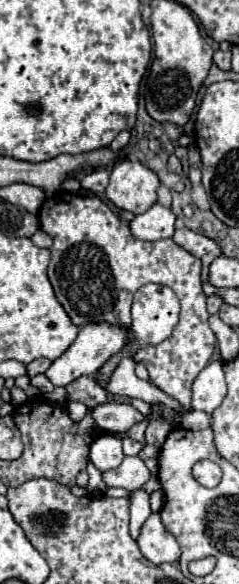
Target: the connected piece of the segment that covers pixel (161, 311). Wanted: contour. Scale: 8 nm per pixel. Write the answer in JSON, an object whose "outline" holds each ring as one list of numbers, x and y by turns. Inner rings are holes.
{"outline":[[146,283,142,285,136,293,134,293,134,303,131,307,131,328,130,339,128,343,120,349,120,353,114,353,96,373,94,373,94,381,100,383,102,387,106,387,110,375,114,373,118,361,122,357,132,357,136,351,144,349,144,347,150,347,150,345,158,345,162,343,164,339,168,339,172,335,172,329,178,325,178,313,180,313,180,301,176,297,176,293,166,287,166,285,158,285,158,283]]}

